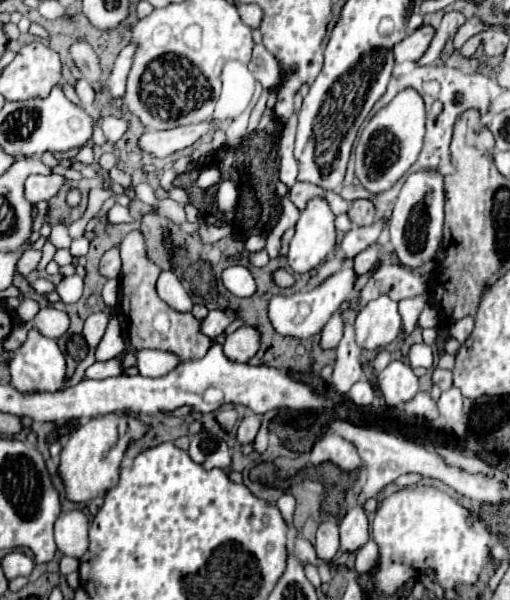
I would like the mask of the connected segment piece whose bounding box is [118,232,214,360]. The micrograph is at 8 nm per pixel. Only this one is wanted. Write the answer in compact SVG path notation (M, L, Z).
M130 232L122 244L120 244L120 256L122 256L122 300L120 300L120 318L124 320L124 326L128 330L130 346L136 350L142 348L156 348L174 352L180 356L180 360L200 358L208 348L214 344L208 336L200 334L200 320L196 320L192 314L182 314L170 308L166 302L162 302L156 294L156 280L160 274L160 268L152 264L146 258L146 246L140 232Z

